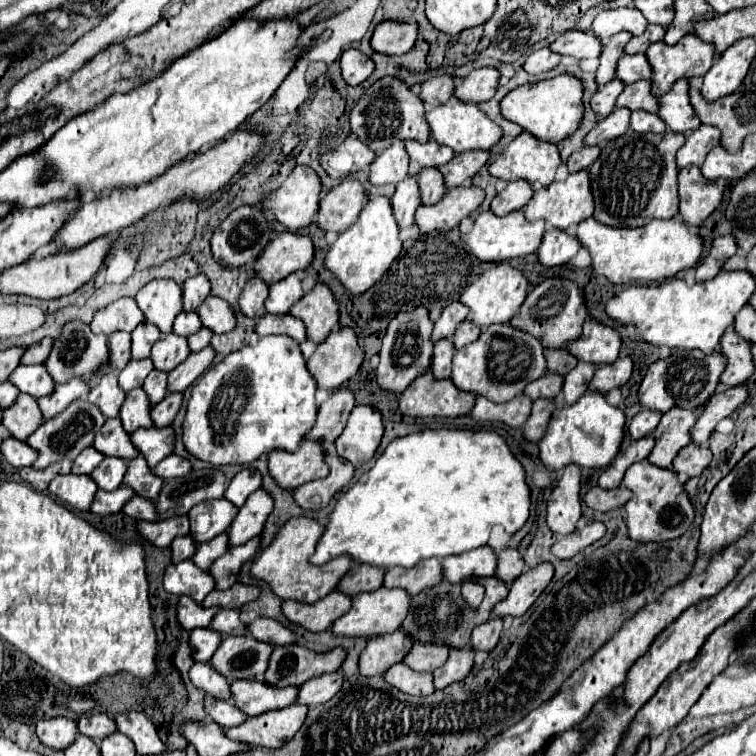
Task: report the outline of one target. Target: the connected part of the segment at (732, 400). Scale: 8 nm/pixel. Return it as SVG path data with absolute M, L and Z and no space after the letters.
M739 384L739 386L733 386L733 388L727 388L725 392L721 394L715 394L703 414L699 416L697 420L697 426L693 426L693 434L691 434L691 442L695 444L707 444L709 436L713 434L717 422L725 416L731 416L739 406L743 406L749 398L749 388L747 384Z

